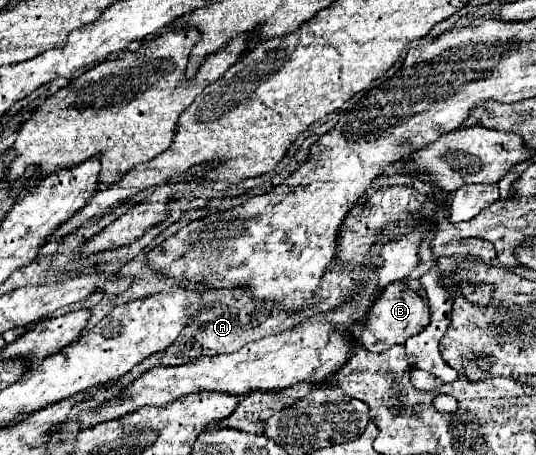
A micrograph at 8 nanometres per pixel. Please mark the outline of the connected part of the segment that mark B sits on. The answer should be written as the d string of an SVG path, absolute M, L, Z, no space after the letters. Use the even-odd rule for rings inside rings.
M396 282L390 284L372 304L368 312L368 322L354 326L354 336L358 338L360 346L380 354L394 344L404 344L410 336L422 332L428 324L430 324L430 304L426 302L426 298L418 294L418 290L410 288L406 282Z

